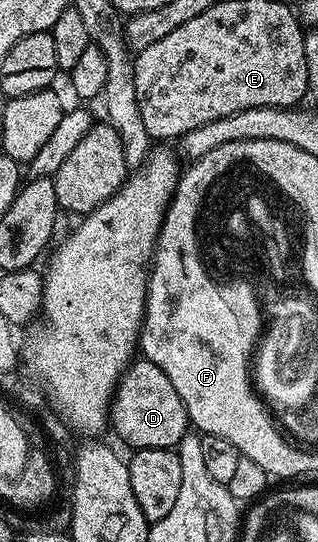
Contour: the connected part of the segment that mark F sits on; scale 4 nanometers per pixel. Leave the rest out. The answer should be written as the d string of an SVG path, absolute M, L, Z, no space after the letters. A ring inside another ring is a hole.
M208 153L204 157L193 160L181 172L178 178L178 187L170 196L170 205L166 208L166 216L162 222L162 228L158 234L158 244L154 250L154 262L150 264L150 279L146 282L146 317L142 320L140 332L140 351L152 365L164 369L164 377L172 381L176 393L180 393L180 401L184 401L186 416L190 418L191 424L202 435L215 435L224 437L224 441L232 441L236 449L264 427L264 415L253 402L251 386L242 378L245 374L244 361L247 359L246 352L249 350L248 330L242 327L230 315L226 303L214 295L214 287L204 283L202 266L200 271L194 271L194 253L182 245L180 231L184 215L180 213L178 199L186 191L186 183L190 183L196 175L196 171L206 165L204 158L208 159Z

